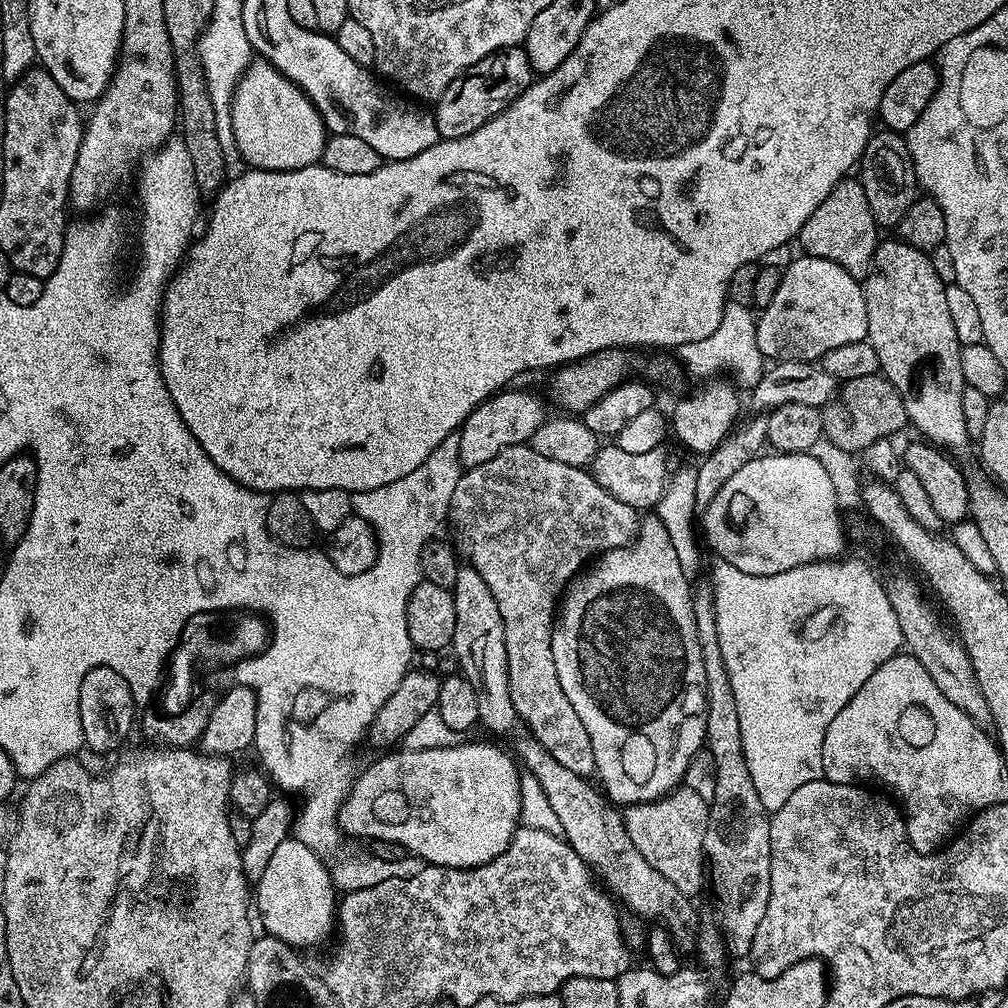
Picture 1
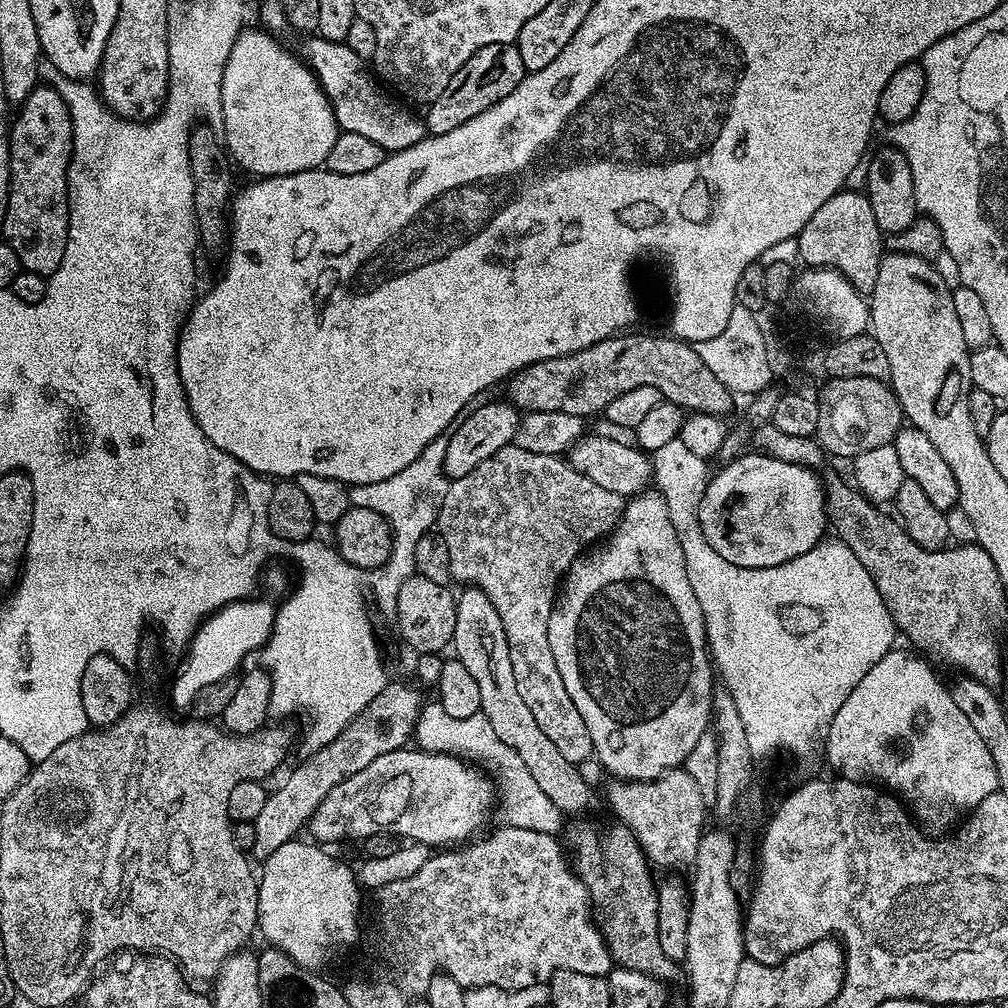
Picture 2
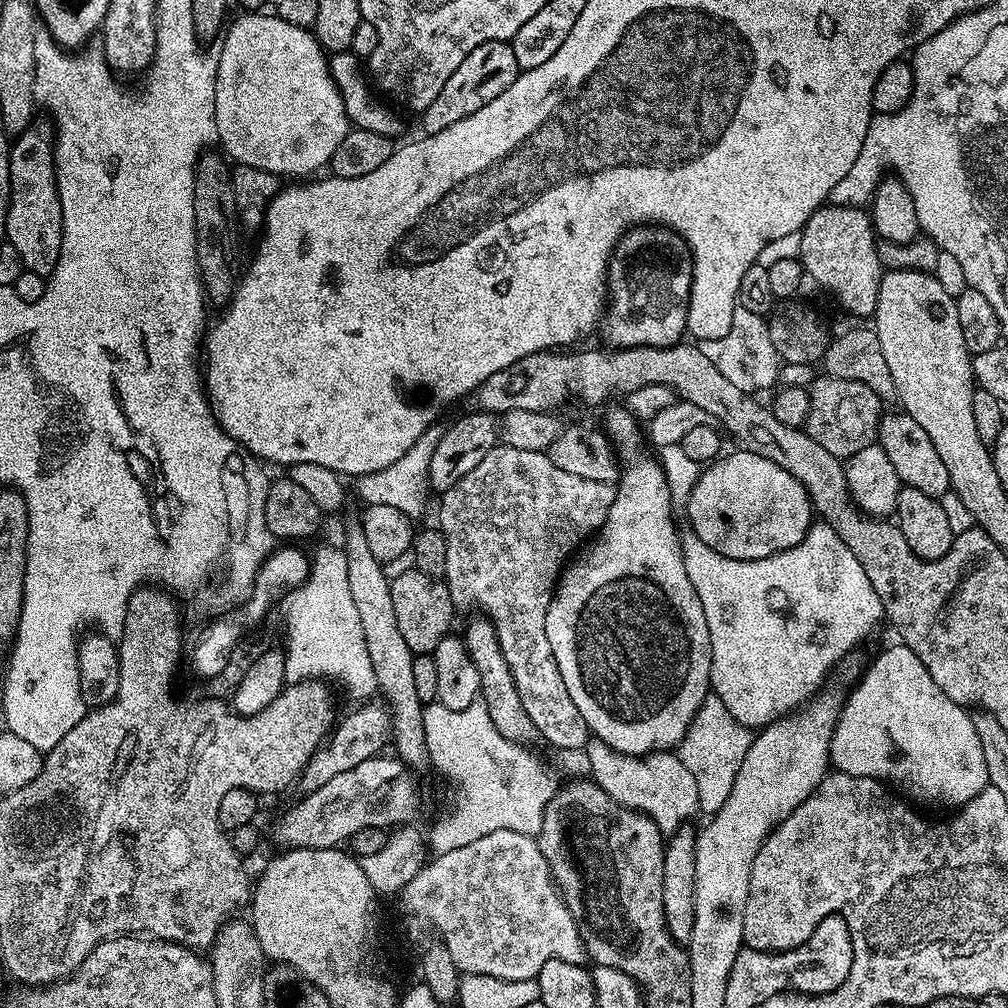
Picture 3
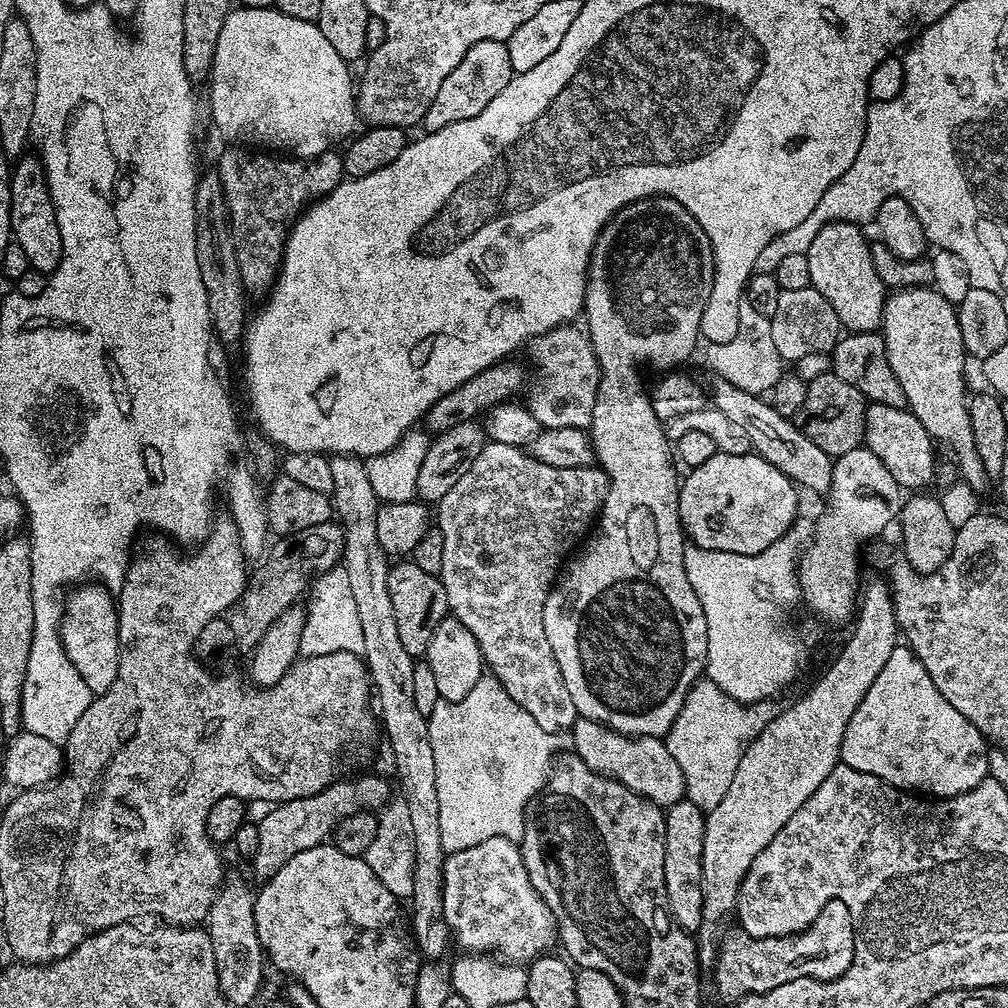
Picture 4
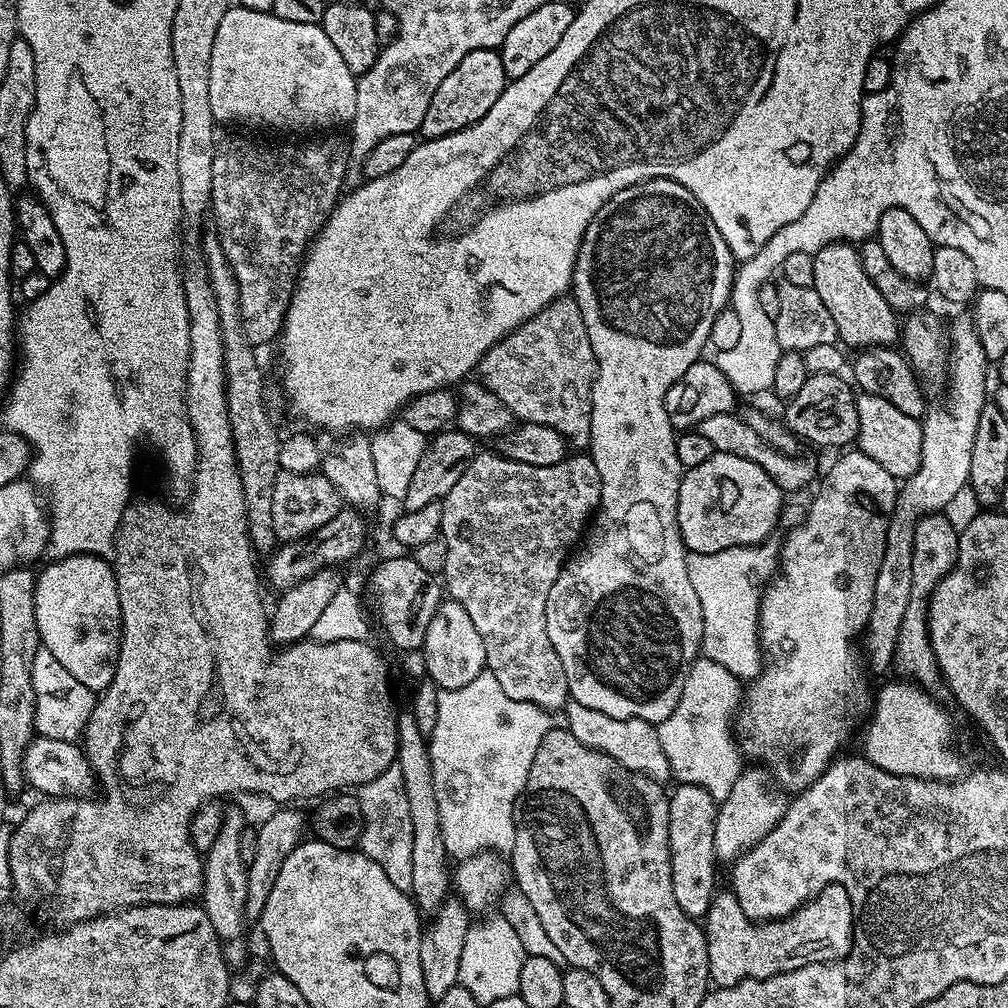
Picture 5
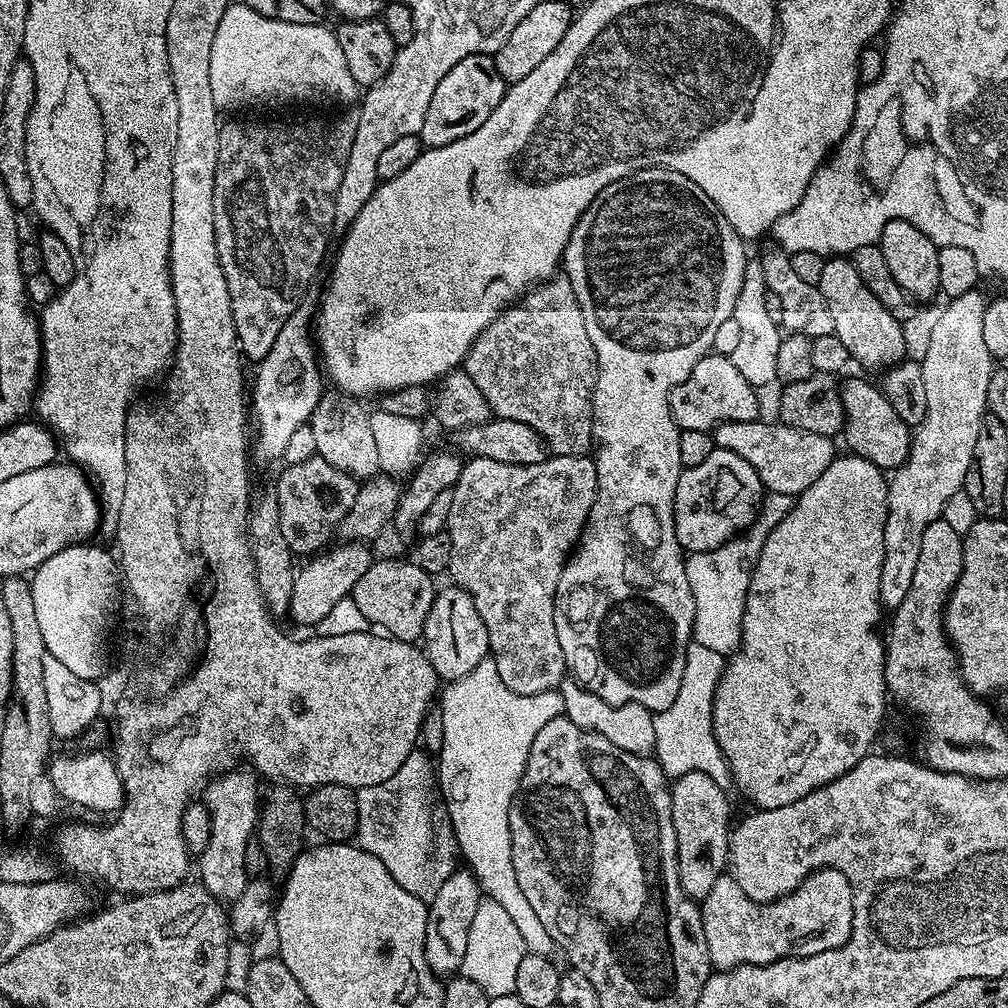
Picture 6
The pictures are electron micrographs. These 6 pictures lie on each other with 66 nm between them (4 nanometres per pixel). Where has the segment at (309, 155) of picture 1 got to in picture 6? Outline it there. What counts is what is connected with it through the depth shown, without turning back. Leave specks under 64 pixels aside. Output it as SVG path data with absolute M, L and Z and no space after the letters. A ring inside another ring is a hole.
M242 2L229 3L228 8L222 14L222 20L218 22L218 28L214 30L214 44L210 46L210 94L214 94L217 109L240 108L243 104L256 104L259 100L312 100L315 96L337 96L340 100L354 99L353 101L355 101L357 99L356 92L358 96L358 86L350 74L350 69L346 67L342 46L338 46L338 38L331 27L328 28L324 24L311 24L310 26L287 24L286 21L276 16L258 14Z

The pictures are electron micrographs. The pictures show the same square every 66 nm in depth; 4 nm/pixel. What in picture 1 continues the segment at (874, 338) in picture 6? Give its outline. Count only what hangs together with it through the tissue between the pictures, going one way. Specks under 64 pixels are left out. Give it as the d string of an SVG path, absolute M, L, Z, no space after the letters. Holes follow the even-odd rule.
M845 178L837 182L834 190L806 218L806 226L802 226L798 237L803 251L810 256L826 258L830 262L838 262L842 270L857 278L867 277L872 268L872 259L878 243L878 225L870 214L870 202L866 202L866 190L862 190L859 179Z

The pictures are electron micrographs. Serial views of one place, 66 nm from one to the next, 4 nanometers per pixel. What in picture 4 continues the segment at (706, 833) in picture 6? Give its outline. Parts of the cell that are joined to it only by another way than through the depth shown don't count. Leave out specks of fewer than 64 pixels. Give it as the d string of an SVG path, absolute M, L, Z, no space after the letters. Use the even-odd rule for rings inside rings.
M687 798L679 800L677 804L671 804L664 813L666 822L666 838L664 839L664 889L668 895L668 913L672 915L672 923L677 928L689 934L700 931L702 918L702 842L704 841L704 817L705 812L694 802Z

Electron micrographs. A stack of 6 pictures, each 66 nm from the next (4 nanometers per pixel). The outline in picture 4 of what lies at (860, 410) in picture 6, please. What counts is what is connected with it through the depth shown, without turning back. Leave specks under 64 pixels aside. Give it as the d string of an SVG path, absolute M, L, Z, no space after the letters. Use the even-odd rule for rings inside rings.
M869 403L866 410L866 426L864 427L864 444L878 459L882 466L890 470L894 482L898 482L904 490L924 490L936 476L936 456L932 453L934 441L932 435L918 422L918 418L907 407L895 408Z

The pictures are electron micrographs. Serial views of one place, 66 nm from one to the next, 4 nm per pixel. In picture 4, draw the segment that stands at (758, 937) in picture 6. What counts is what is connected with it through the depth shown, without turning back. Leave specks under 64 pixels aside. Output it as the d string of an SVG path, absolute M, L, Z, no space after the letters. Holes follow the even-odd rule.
M841 900L825 902L824 909L801 932L759 940L746 934L743 930L735 931L725 931L714 965L716 992L722 999L729 1000L729 1002L735 1002L754 994L762 994L766 990L774 990L786 982L794 982L794 978L802 978L803 976L815 980L833 980L846 974L846 970L854 958L854 926L850 918L850 910L846 910L846 902Z

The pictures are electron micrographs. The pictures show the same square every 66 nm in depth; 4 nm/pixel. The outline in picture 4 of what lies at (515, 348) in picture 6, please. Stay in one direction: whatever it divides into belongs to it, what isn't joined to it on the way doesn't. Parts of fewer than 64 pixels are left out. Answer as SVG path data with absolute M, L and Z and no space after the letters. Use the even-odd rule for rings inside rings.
M575 323L560 324L556 328L544 332L541 336L533 336L526 345L528 360L532 363L532 381L527 381L528 400L526 407L530 414L537 419L539 427L545 428L582 428L592 427L594 402L600 385L600 363L588 341L588 333L583 327L575 328Z

